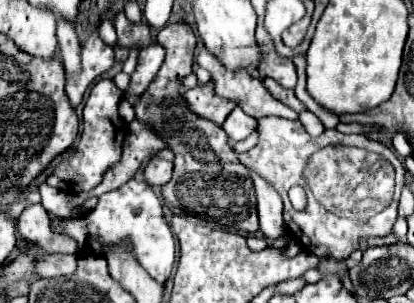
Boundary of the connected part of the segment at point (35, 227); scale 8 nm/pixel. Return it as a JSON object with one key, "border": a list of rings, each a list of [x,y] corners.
{"border":[[[30,205],[18,217],[18,233],[32,245],[46,253],[76,253],[76,241],[67,235],[58,235],[50,227],[50,217],[42,205]]]}

